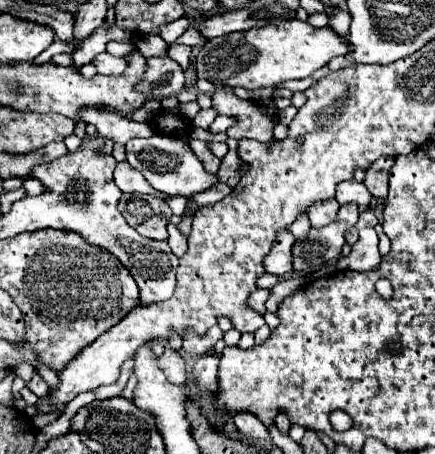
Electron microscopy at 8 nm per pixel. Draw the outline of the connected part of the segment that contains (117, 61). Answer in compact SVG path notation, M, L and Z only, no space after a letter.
M102 52L102 54L98 54L98 56L92 60L92 64L96 66L98 74L110 76L110 74L120 74L120 72L124 72L126 58L116 58L116 56L110 56L108 52Z

